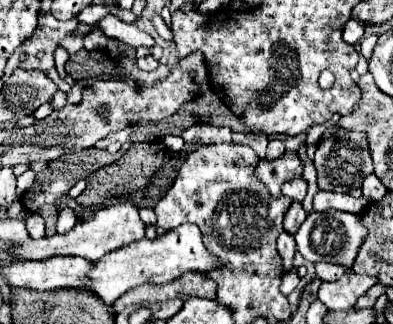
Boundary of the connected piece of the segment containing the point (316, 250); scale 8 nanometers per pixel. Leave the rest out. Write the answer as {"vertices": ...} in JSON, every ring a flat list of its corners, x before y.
{"vertices":[[328,210,328,212,312,212,300,230,294,234,296,238,296,248,298,252,310,260,310,262,330,262,338,266,348,266,352,268,356,254,360,250,360,242,364,242,364,230,362,224,362,214,350,214,350,212,340,212,340,210]]}

